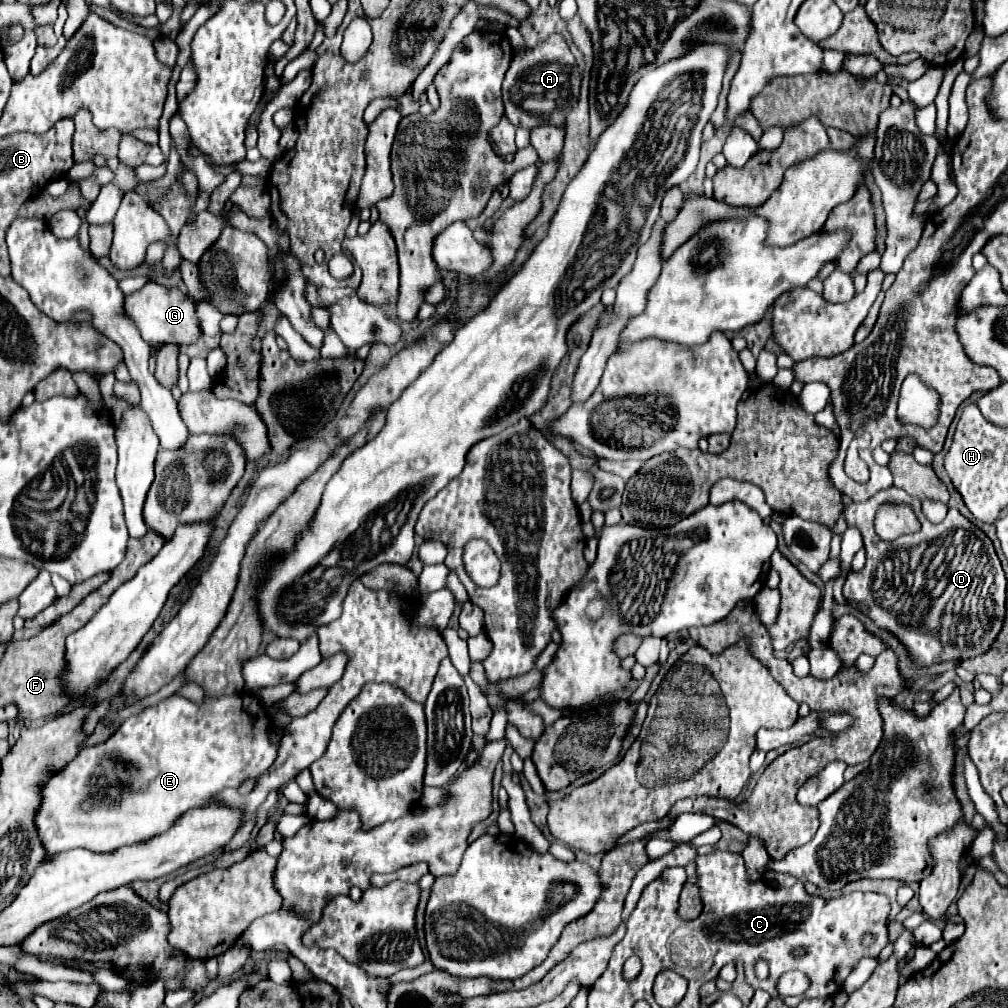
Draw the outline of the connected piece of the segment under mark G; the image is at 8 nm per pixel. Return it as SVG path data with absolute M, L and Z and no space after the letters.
M149 281L141 291L125 297L125 315L137 325L137 329L147 345L155 345L155 343L189 345L189 343L193 343L201 335L195 307L197 307L197 303L191 297L183 295L179 289L175 289L175 287L169 289L169 287L163 287L153 281Z

